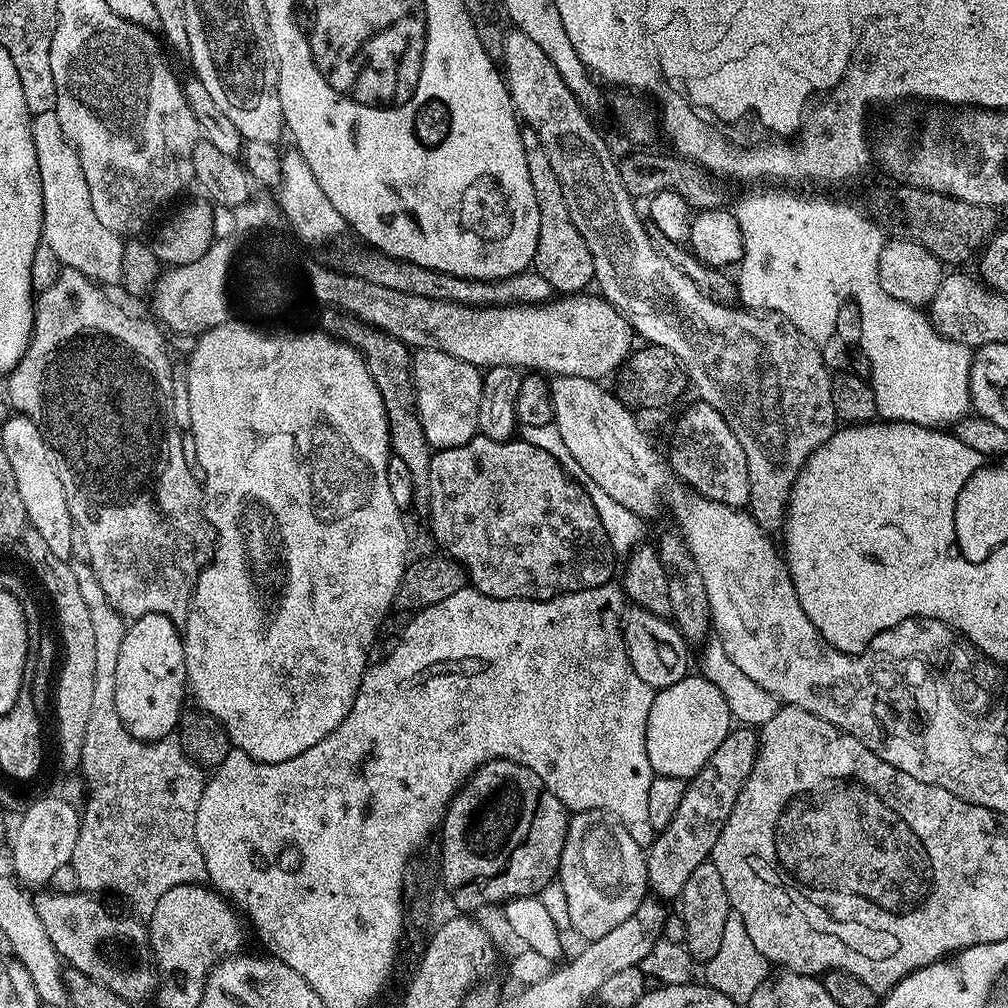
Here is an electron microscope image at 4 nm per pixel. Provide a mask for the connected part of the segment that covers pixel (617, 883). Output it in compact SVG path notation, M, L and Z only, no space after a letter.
M577 812L568 821L568 837L562 850L558 885L564 891L564 904L568 907L568 920L572 928L585 941L591 942L610 934L614 926L622 926L626 918L638 910L641 901L646 898L649 891L648 866L645 853L632 840L619 840L612 832L600 828L605 817L595 812Z

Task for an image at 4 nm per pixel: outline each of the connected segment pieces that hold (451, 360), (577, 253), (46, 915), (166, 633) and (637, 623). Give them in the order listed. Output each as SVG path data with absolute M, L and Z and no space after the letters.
M422 348L415 353L410 375L416 414L433 449L457 448L477 435L480 406L484 403L484 378L477 365L436 348Z
M528 138L524 140L524 157L528 163L528 173L534 186L536 202L540 204L538 246L532 259L534 270L539 276L546 278L548 285L557 293L568 294L573 290L587 289L584 287L586 287L588 283L591 285L596 275L596 271L594 270L594 258L582 238L582 234L578 234L578 226L574 226L574 218L570 218L570 210L566 206L566 198L562 198L562 186L558 182L558 174L554 174L554 166L550 164L550 158L544 147L540 145L538 139Z
M80 890L68 892L72 900L54 900L47 895L43 901L37 903L36 913L40 916L42 926L45 927L46 934L49 935L50 942L56 948L60 959L69 969L89 976L91 972L96 972L96 944L108 936L108 928L112 928L113 913L108 913L109 909L100 902L92 904L97 897L92 894L85 894Z
M146 614L135 617L122 638L121 653L118 654L117 678L114 682L114 692L110 695L110 702L116 707L116 716L125 728L127 735L133 740L151 742L161 738L168 738L177 729L185 707L186 700L186 662L184 661L184 642L182 632L176 628L173 619L160 614Z
M629 607L622 617L624 649L630 658L634 674L653 690L669 688L689 675L688 651L690 645L682 633L676 629L671 619L650 614L650 610Z

